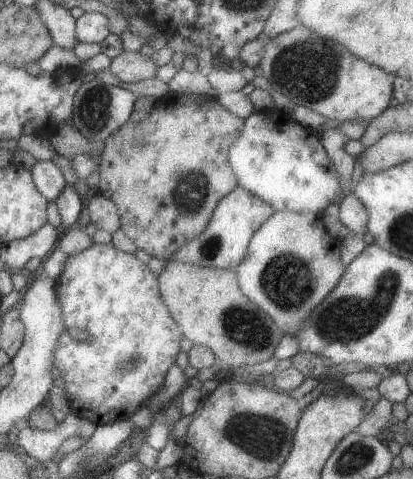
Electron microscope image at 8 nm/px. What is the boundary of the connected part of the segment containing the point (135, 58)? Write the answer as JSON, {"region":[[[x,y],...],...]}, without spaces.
{"region":[[[122,51],[110,59],[107,69],[118,82],[135,83],[154,77],[157,66],[150,57],[139,54],[138,51]]]}

